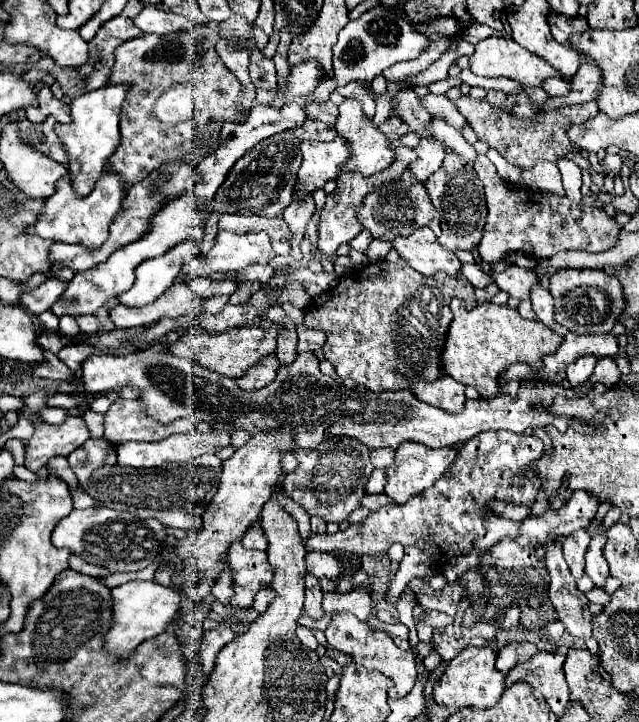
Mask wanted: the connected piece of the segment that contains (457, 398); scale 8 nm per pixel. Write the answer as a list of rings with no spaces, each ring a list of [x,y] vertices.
[[[439,376],[433,382],[409,380],[409,390],[417,400],[437,406],[445,412],[463,410],[463,404],[465,404],[465,392],[463,392],[465,386],[449,376]]]

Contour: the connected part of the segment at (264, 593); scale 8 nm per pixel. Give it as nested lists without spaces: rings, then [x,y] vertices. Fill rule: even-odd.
[[[263,588],[263,590],[257,592],[257,596],[255,596],[255,600],[253,600],[253,608],[255,608],[259,614],[263,614],[263,610],[265,610],[273,600],[275,600],[275,592],[273,592],[271,588]]]

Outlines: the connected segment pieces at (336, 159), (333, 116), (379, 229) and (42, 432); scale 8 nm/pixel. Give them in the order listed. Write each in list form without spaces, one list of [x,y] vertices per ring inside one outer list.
[[[343,138],[331,142],[303,142],[301,154],[303,164],[297,172],[293,192],[299,194],[299,198],[305,198],[323,188],[327,180],[337,180],[339,166],[349,158],[349,146]]]
[[[327,102],[325,106],[309,106],[309,118],[321,120],[321,122],[327,122],[333,126],[337,120],[337,106],[333,102]]]
[[[407,168],[399,180],[385,182],[381,188],[369,192],[363,198],[363,206],[357,210],[357,218],[371,232],[373,238],[379,240],[393,240],[397,236],[409,236],[413,230],[429,226],[437,236],[441,234],[439,228],[439,212],[431,204],[431,198],[425,190],[425,186],[413,176],[413,172]]]
[[[27,416],[35,424],[35,432],[25,440],[25,468],[39,472],[49,458],[69,456],[89,440],[87,424],[81,416],[67,416],[61,424],[47,424],[35,416]]]

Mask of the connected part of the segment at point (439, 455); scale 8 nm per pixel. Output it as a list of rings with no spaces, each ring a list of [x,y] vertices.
[[[403,442],[395,452],[393,470],[385,470],[385,476],[387,476],[385,494],[389,498],[393,498],[397,504],[405,504],[411,496],[417,496],[425,488],[433,486],[435,480],[439,480],[445,474],[445,470],[453,464],[455,456],[457,456],[455,448],[437,448],[437,450],[433,450],[433,448],[421,446],[417,442]]]

